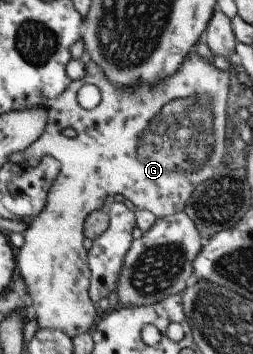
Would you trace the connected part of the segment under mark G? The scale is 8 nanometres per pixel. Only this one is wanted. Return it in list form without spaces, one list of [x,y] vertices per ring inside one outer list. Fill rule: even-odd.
[[[193,47],[173,75],[149,87],[115,87],[105,79],[102,69],[88,61],[84,76],[70,83],[48,104],[45,129],[21,153],[26,167],[35,168],[43,156],[51,156],[58,161],[59,169],[40,215],[22,233],[25,242],[16,252],[18,273],[27,282],[31,316],[36,318],[37,329],[58,329],[72,338],[90,333],[96,323],[100,312],[89,296],[88,251],[82,247],[82,240],[86,216],[100,210],[106,196],[113,194],[118,199],[127,198],[136,208],[150,210],[156,219],[161,219],[182,211],[192,190],[214,174],[224,156],[229,82],[228,70],[214,67],[198,56]],[[84,84],[94,84],[100,94],[98,104],[89,110],[82,109],[76,101],[76,91]]]

